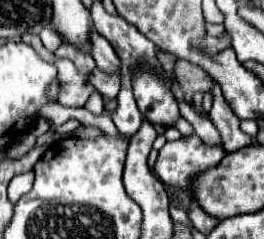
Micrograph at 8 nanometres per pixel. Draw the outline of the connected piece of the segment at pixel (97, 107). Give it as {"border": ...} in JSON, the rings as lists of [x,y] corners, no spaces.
{"border":[[[95,91],[95,93],[89,97],[89,101],[85,103],[85,109],[91,111],[93,115],[101,115],[101,113],[103,113],[103,101],[101,101],[99,91]]]}

